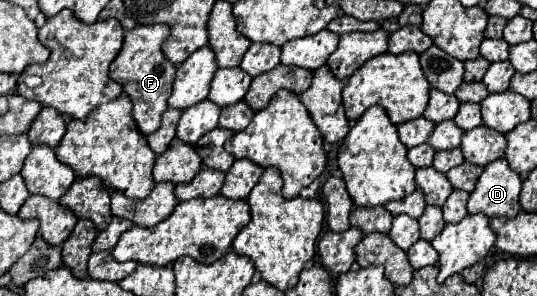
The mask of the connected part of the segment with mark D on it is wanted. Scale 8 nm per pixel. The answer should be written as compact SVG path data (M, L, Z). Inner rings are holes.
M499 158L485 166L477 180L477 188L471 192L467 210L469 214L485 214L489 218L507 216L515 218L521 212L519 204L521 178L509 168L505 158Z

